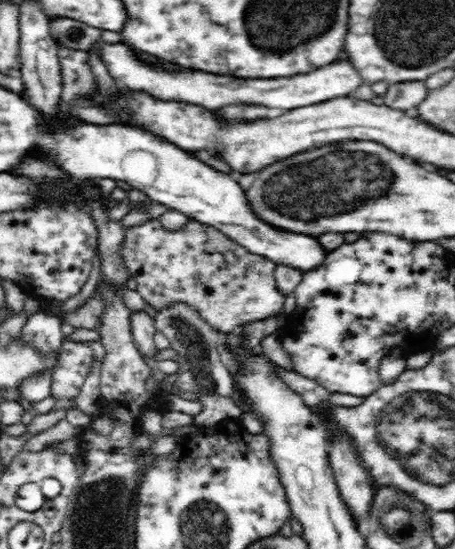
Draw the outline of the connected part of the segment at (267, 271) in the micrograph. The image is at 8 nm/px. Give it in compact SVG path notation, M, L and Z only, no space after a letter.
M159 219L127 228L122 242L122 259L136 279L136 291L151 310L162 310L176 302L183 302L197 310L200 318L209 322L222 336L237 327L270 318L283 310L286 294L282 294L276 286L277 264L269 258L252 254L224 233L198 221L191 220L182 230L176 232L166 230Z

